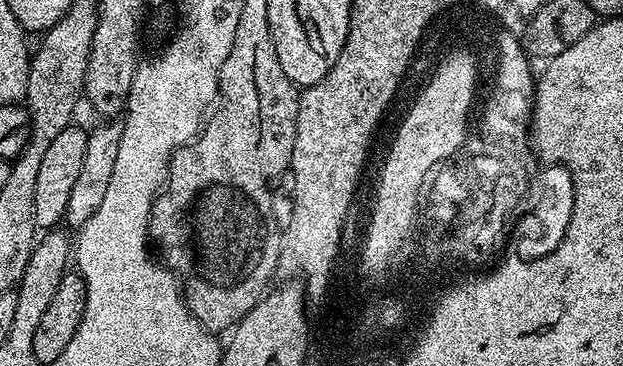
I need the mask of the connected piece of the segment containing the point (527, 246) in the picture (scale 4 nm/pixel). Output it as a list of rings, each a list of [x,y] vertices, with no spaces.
[[[549,164],[542,167],[543,170],[539,169],[532,175],[529,182],[529,192],[527,199],[527,212],[531,216],[527,217],[525,222],[523,220],[518,221],[512,225],[509,242],[513,244],[514,255],[521,259],[540,259],[541,256],[549,255],[553,252],[554,248],[564,238],[565,229],[569,224],[569,218],[573,212],[573,196],[575,195],[575,182],[572,180],[572,174],[568,172],[566,168],[558,164]]]

